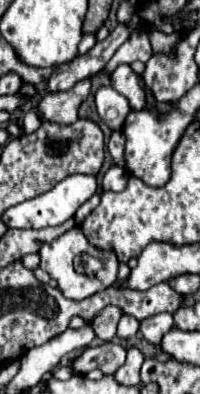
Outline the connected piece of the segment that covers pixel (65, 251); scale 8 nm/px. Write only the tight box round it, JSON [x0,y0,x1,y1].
[39,227,119,301]

